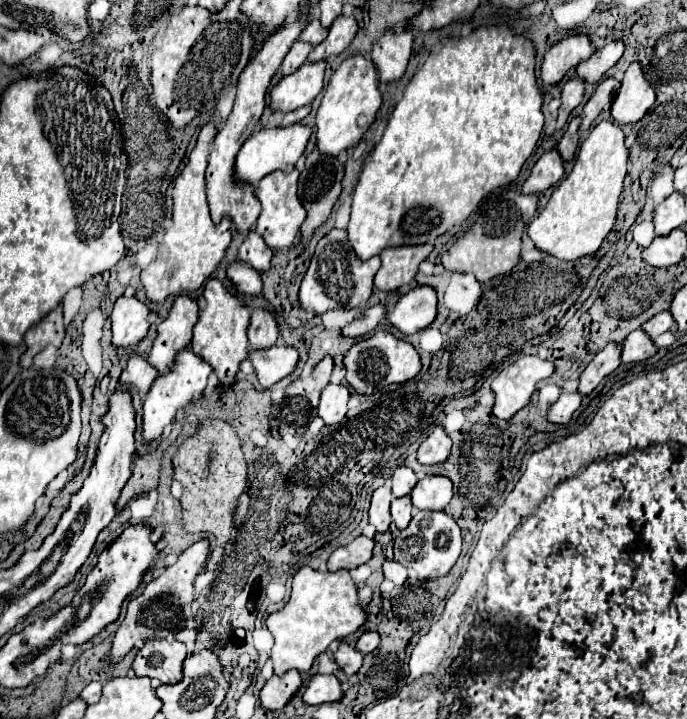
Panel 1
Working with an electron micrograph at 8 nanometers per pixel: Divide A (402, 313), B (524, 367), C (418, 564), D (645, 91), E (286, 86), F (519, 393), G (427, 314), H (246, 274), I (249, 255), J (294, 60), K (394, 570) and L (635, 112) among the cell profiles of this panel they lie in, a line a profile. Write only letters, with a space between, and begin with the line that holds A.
A G
B F
C
D L
E
H
I
J
K

